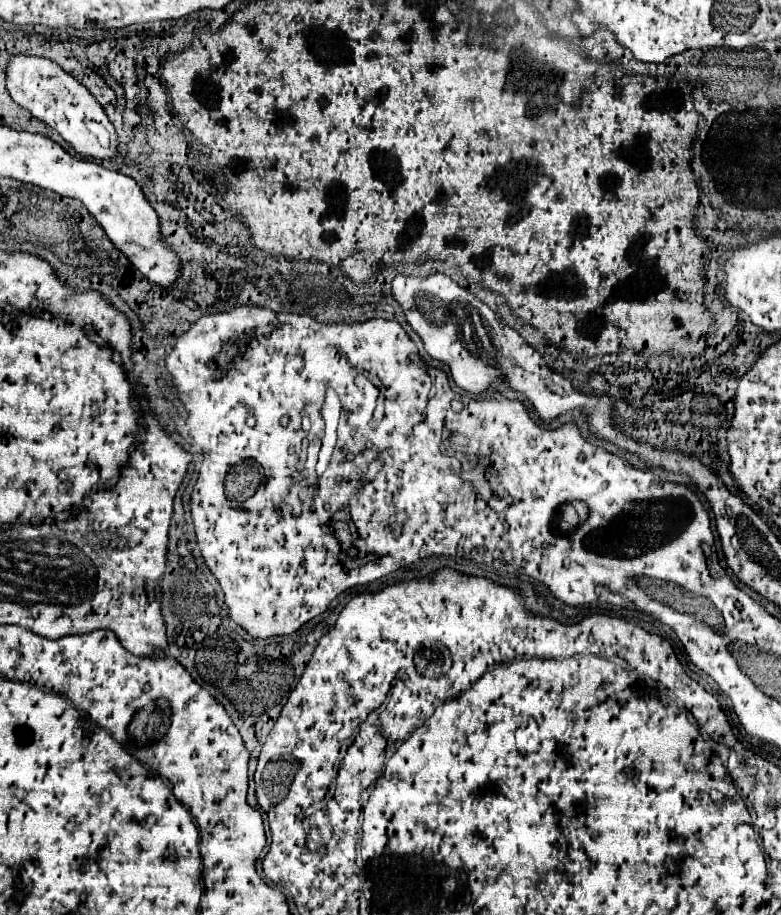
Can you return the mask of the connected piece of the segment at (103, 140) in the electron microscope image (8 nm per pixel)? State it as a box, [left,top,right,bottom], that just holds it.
[6,54,118,160]

